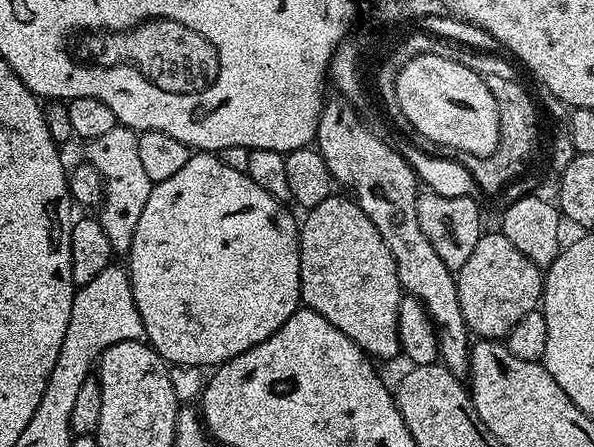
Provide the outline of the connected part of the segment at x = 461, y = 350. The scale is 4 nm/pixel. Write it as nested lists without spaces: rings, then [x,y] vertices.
[[[329,98],[320,110],[314,147],[325,159],[326,169],[333,180],[339,186],[341,183],[352,190],[349,191],[351,198],[355,199],[362,213],[370,217],[382,241],[386,241],[386,249],[390,249],[390,257],[394,257],[401,288],[407,294],[418,297],[418,301],[422,301],[427,309],[436,330],[439,362],[450,369],[450,373],[467,376],[472,352],[470,332],[466,317],[462,317],[462,305],[458,305],[458,285],[453,268],[448,267],[442,257],[438,257],[434,245],[426,241],[422,225],[418,225],[418,178],[395,146],[391,142],[383,143],[356,116],[352,108],[355,106],[351,102],[335,98]]]

